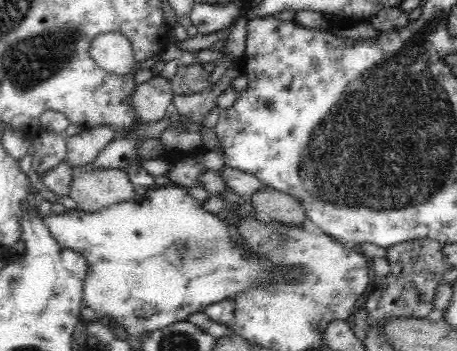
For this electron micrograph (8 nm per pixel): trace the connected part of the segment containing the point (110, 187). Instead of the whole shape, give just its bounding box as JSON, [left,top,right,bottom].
[68,169,134,213]

